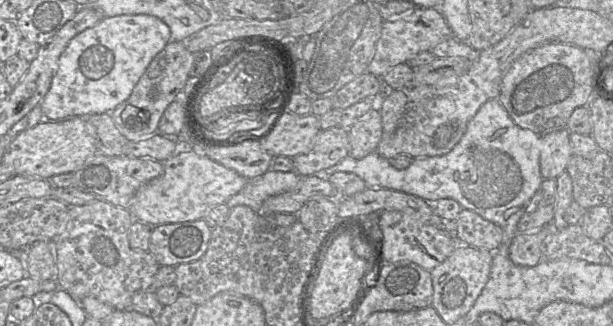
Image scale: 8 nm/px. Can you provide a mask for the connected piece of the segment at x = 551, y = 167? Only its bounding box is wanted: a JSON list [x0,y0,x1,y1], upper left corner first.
[540,128,573,179]

